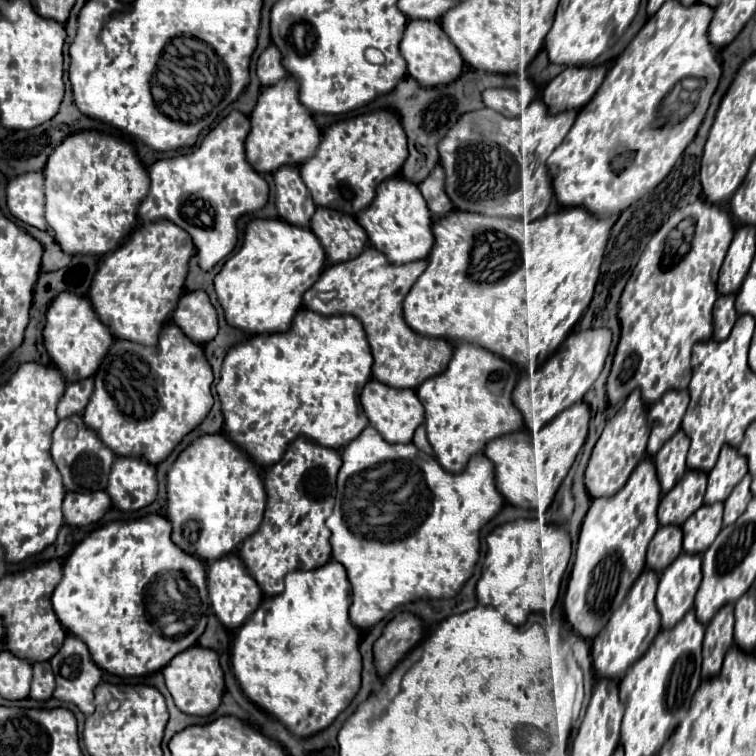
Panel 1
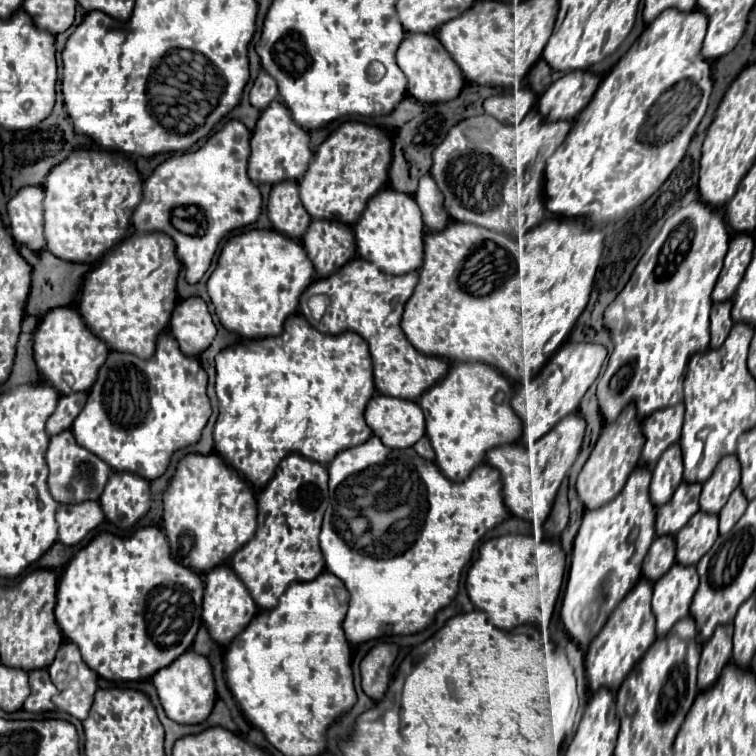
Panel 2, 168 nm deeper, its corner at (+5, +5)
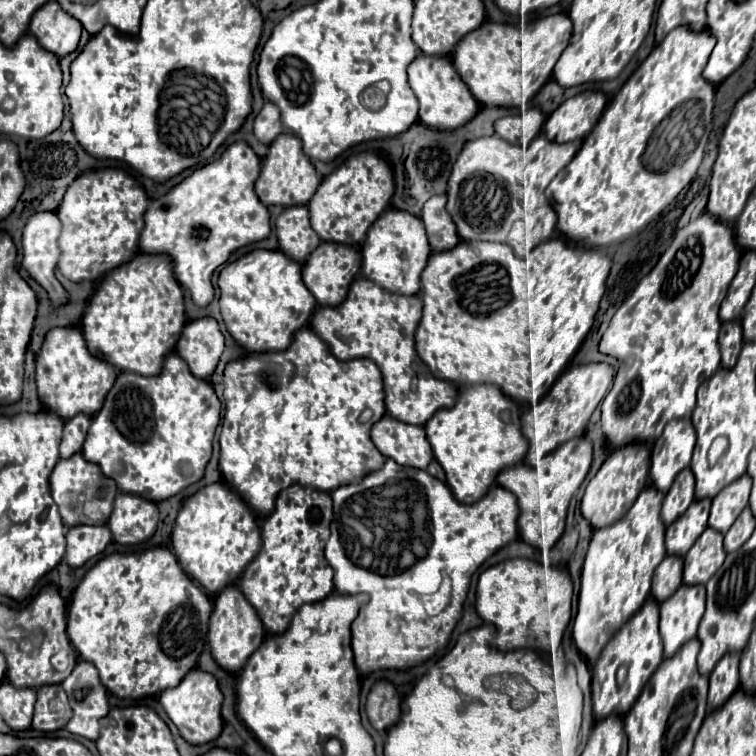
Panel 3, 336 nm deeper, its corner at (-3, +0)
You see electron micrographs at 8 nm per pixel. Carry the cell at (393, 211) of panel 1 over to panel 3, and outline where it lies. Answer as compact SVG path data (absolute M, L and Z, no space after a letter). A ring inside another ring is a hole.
M386 209L370 227L362 247L362 277L380 285L382 289L398 295L416 295L420 291L420 273L430 255L428 237L418 217Z

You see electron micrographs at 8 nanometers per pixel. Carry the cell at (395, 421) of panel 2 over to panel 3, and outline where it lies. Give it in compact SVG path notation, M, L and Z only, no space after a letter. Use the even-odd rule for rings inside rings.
M384 415L372 427L372 441L384 457L390 457L404 467L426 469L434 459L424 427L406 425L390 415Z

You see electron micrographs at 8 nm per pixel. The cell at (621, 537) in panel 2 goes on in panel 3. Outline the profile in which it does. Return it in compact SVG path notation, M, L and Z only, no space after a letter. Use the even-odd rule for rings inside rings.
M654 487L644 489L632 509L614 525L596 529L582 567L582 587L578 597L578 613L574 619L574 643L590 665L596 663L608 639L642 607L650 597L650 581L658 563L666 557L664 523L660 519L664 493Z

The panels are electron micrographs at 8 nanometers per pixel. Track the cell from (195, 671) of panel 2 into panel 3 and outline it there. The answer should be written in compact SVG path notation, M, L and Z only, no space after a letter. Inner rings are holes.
M192 669L178 687L166 689L160 693L160 703L164 707L164 711L168 713L168 717L172 719L172 723L178 727L180 735L190 743L190 745L204 745L210 743L214 739L218 739L218 735L222 733L224 721L220 715L220 707L222 707L222 693L218 687L218 681L214 679L214 675L204 673L200 669Z

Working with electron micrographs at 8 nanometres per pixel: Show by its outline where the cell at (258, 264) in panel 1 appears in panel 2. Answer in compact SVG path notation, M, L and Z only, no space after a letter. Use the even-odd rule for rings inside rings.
M248 230L244 234L232 236L220 252L218 266L208 278L208 294L216 308L216 316L222 326L230 332L236 332L244 338L264 338L278 336L282 332L284 320L298 310L298 298L308 288L314 278L314 266L310 266L310 258L306 258L306 250L302 250L302 242L294 242L294 238L282 238L282 234L274 234L274 230Z

